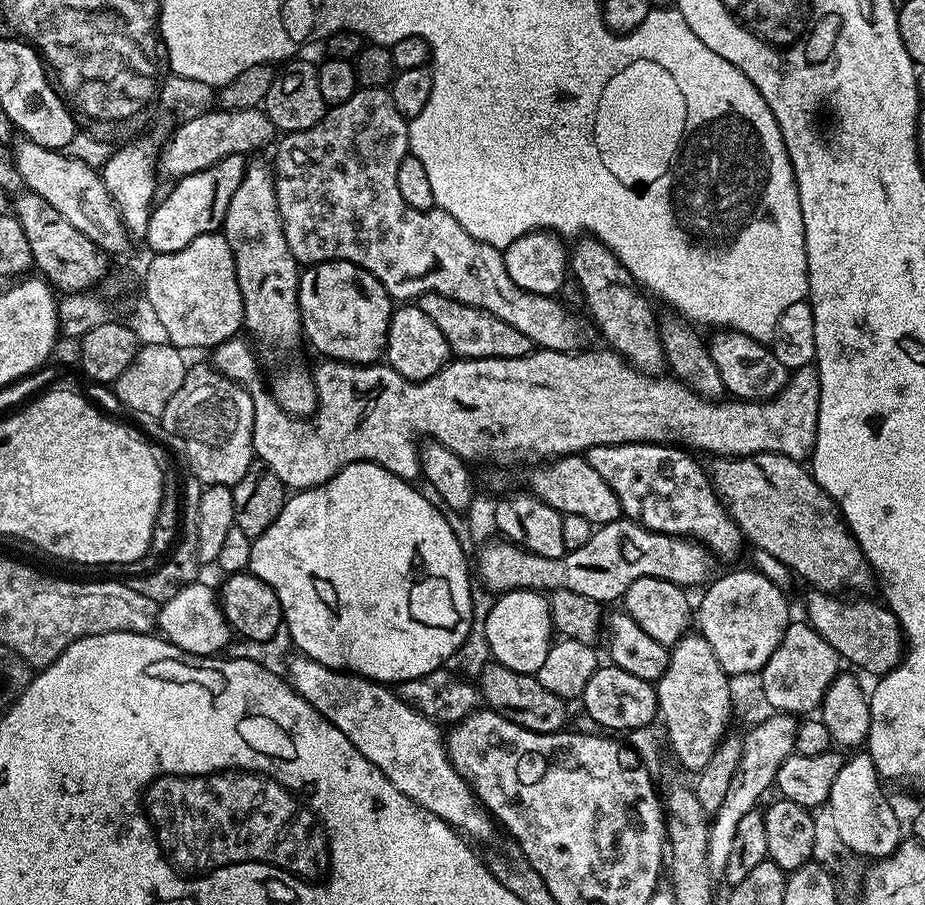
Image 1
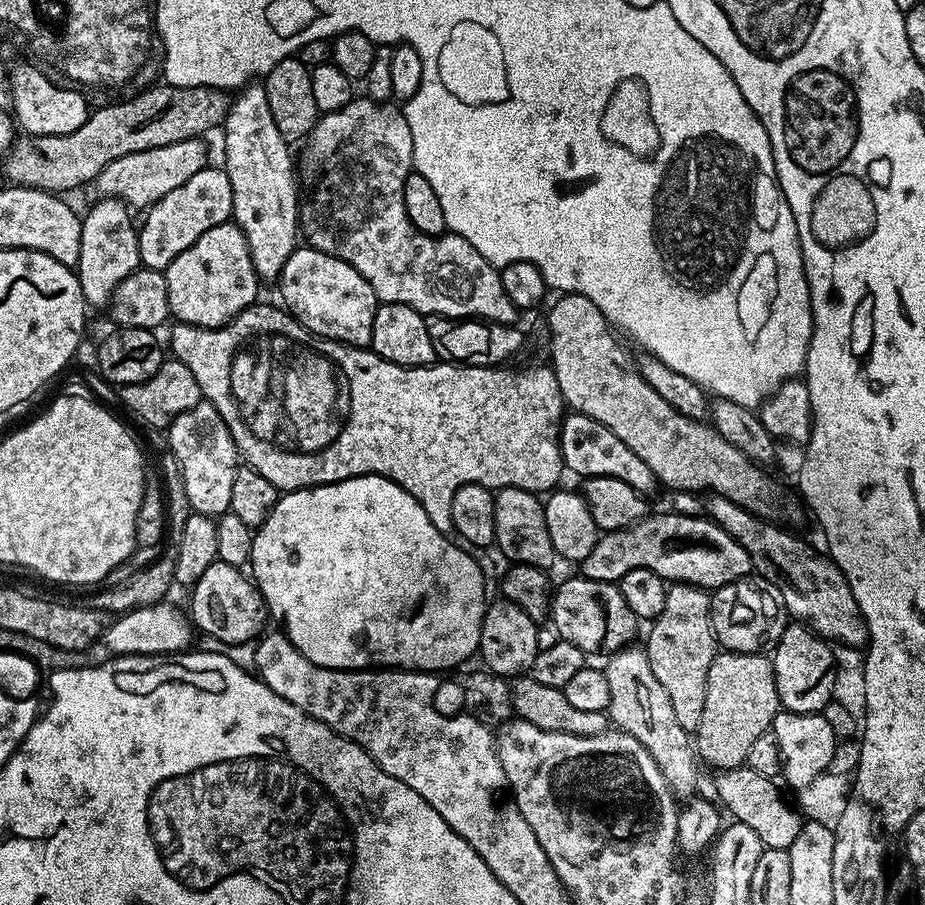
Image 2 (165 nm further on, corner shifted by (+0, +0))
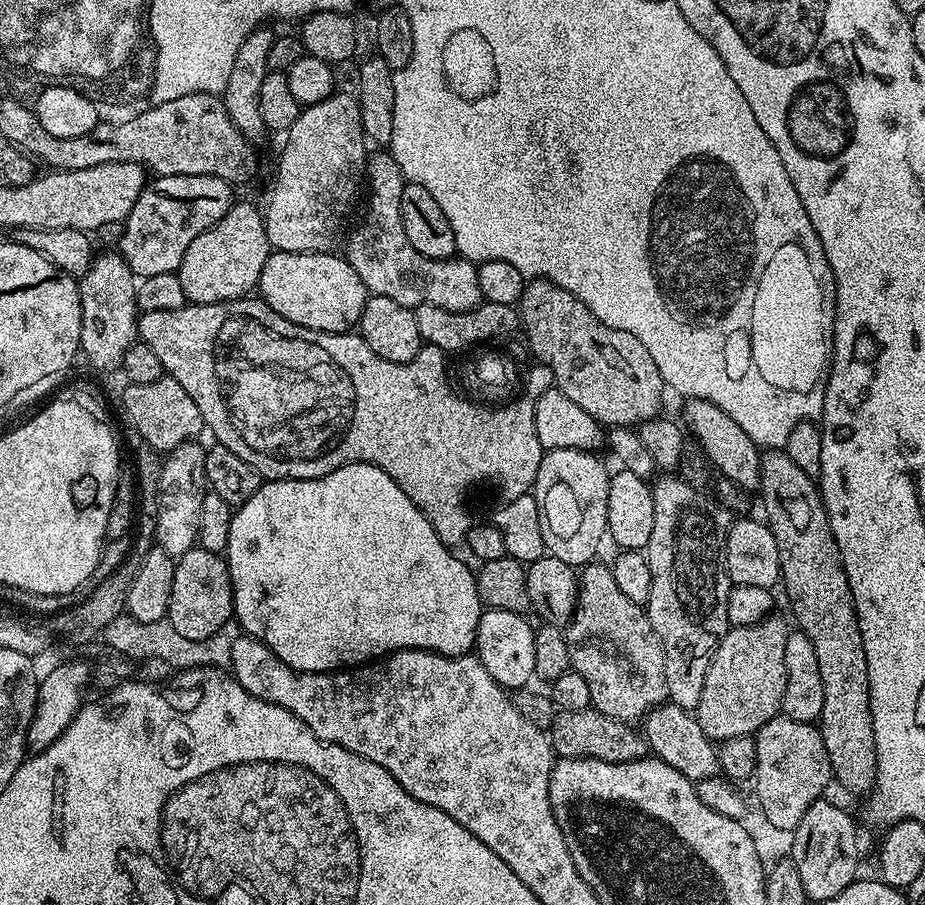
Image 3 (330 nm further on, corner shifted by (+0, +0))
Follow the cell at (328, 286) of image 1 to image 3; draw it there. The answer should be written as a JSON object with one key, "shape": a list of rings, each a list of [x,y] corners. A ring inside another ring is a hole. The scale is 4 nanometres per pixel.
{"shape":[[[273,251],[269,255],[266,266],[262,266],[262,274],[260,275],[260,282],[258,285],[259,299],[263,300],[265,304],[270,306],[270,310],[274,310],[278,314],[282,314],[282,318],[286,318],[290,322],[294,322],[298,326],[303,328],[309,328],[310,330],[318,330],[319,332],[348,332],[355,329],[360,323],[362,318],[362,310],[366,306],[368,297],[370,295],[368,287],[362,282],[362,278],[358,278],[358,274],[354,270],[354,266],[348,264],[347,259],[343,255],[332,256],[331,251],[326,252],[277,252]]]}

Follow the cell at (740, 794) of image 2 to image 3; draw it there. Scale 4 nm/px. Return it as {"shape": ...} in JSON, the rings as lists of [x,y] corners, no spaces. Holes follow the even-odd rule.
{"shape":[[[671,702],[657,704],[642,721],[642,735],[651,755],[666,762],[666,766],[674,766],[674,770],[678,770],[678,774],[687,780],[705,780],[720,772],[717,745],[705,736],[702,726],[689,709],[679,708]]]}

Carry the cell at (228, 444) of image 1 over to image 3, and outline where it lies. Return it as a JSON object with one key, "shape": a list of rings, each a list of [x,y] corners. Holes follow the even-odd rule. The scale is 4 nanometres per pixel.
{"shape":[[[189,442],[178,446],[163,457],[164,469],[158,494],[158,514],[154,523],[154,540],[166,555],[179,558],[186,550],[197,547],[198,514],[202,512],[202,498],[208,479],[204,465],[205,445]]]}

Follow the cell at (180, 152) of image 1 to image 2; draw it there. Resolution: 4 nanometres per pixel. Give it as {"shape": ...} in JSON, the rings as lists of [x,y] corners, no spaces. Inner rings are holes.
{"shape":[[[200,138],[170,142],[170,146],[158,146],[154,150],[138,150],[110,162],[98,174],[94,188],[104,198],[115,198],[127,204],[129,209],[147,210],[157,204],[170,190],[178,190],[182,182],[190,182],[198,170],[209,167],[208,148]]]}

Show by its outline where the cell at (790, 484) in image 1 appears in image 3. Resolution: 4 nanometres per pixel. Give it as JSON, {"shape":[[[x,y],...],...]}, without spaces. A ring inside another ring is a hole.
{"shape":[[[543,278],[533,279],[525,283],[524,292],[518,301],[518,311],[522,333],[532,347],[535,359],[541,364],[550,366],[552,383],[560,389],[570,402],[578,402],[586,414],[590,414],[602,426],[632,428],[661,415],[660,388],[662,381],[658,374],[658,366],[654,366],[654,358],[634,334],[626,334],[626,330],[614,330],[614,326],[606,326],[594,318],[594,314],[570,290],[562,290],[562,286],[550,283]]]}

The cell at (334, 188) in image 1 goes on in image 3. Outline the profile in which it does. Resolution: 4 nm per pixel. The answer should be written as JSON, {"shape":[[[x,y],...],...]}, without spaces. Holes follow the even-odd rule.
{"shape":[[[376,150],[366,161],[366,184],[372,187],[368,196],[368,209],[364,212],[364,225],[348,240],[346,259],[362,278],[373,296],[394,298],[402,306],[416,309],[419,304],[442,306],[442,310],[465,312],[481,303],[478,290],[477,265],[467,258],[431,260],[418,254],[406,238],[402,227],[402,190],[406,181],[394,162],[391,151]]]}

